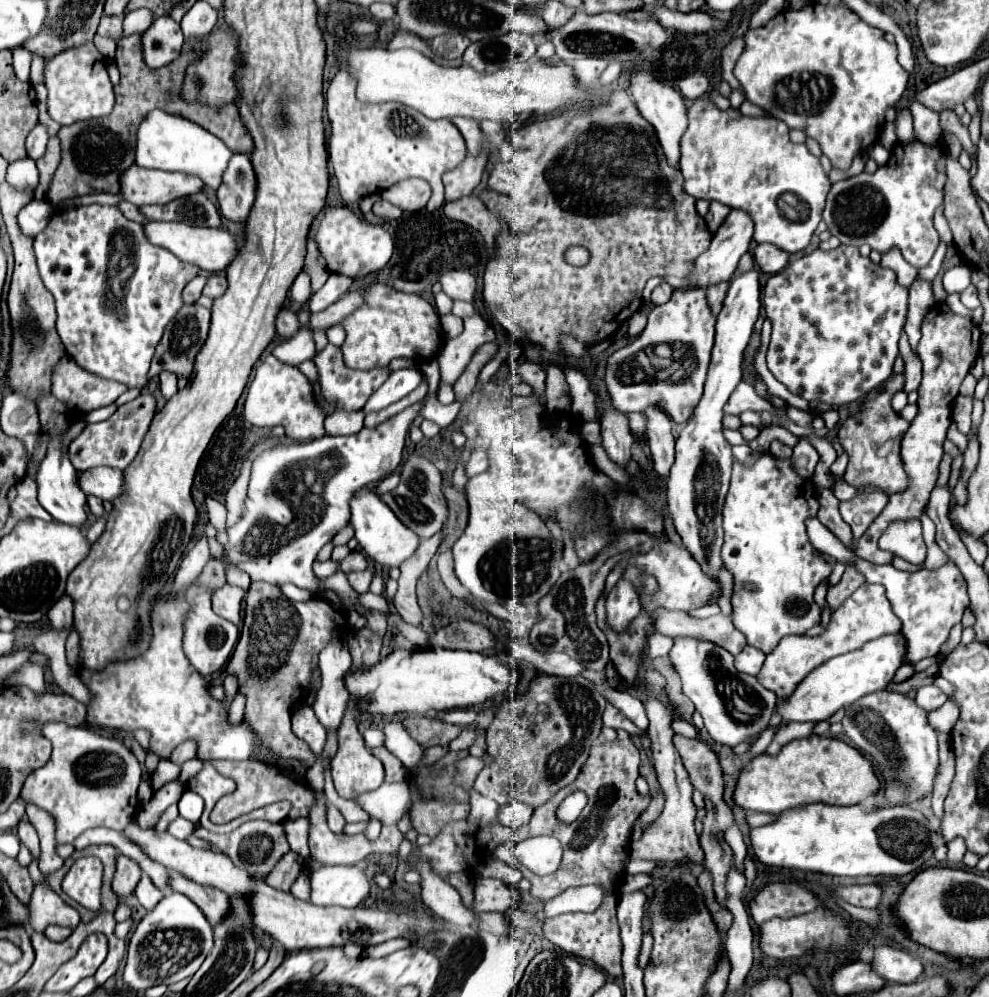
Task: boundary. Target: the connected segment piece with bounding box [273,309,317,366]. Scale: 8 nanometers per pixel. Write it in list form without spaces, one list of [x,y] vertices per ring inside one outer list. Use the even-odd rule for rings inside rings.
[[[301,310],[298,313],[299,321],[301,322],[302,328],[295,334],[291,336],[289,340],[277,344],[273,348],[273,354],[287,362],[287,364],[301,364],[303,360],[311,360],[315,356],[315,342],[313,342],[313,332],[308,328],[310,313],[307,310]]]

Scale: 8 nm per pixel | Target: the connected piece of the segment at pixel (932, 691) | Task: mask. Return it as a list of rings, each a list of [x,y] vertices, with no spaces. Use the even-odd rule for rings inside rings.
[[[921,686],[917,690],[915,702],[917,702],[917,706],[921,706],[923,710],[929,712],[929,710],[935,710],[935,708],[943,706],[947,702],[947,696],[937,686]]]

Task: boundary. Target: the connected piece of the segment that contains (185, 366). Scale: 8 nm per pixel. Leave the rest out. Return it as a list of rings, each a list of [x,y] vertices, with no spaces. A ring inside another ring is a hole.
[[[191,304],[191,306],[183,306],[177,316],[167,324],[161,342],[157,344],[155,356],[153,356],[153,364],[149,370],[149,376],[161,374],[165,370],[173,372],[175,376],[183,376],[185,380],[189,380],[191,372],[193,372],[193,364],[195,364],[195,356],[199,354],[199,350],[203,348],[205,340],[207,340],[207,332],[209,332],[209,318],[211,312],[203,306]]]

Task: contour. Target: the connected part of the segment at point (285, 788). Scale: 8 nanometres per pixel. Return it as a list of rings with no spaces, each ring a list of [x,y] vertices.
[[[211,762],[221,774],[227,774],[229,778],[233,778],[237,782],[237,790],[233,794],[227,794],[223,796],[213,812],[211,812],[211,822],[215,824],[225,824],[225,822],[231,822],[233,818],[237,816],[243,816],[255,808],[263,808],[267,804],[273,804],[281,798],[289,800],[293,804],[291,812],[289,812],[289,820],[297,820],[297,818],[309,818],[311,814],[311,808],[313,808],[313,790],[311,786],[305,782],[305,780],[297,780],[297,778],[291,778],[289,774],[285,774],[281,768],[277,766],[269,766],[269,764],[263,764],[263,762]]]

